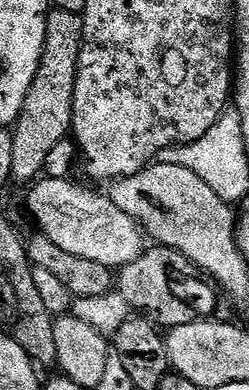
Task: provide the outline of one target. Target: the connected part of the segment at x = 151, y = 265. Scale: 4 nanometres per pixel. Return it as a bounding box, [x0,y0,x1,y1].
[114,245,218,329]

